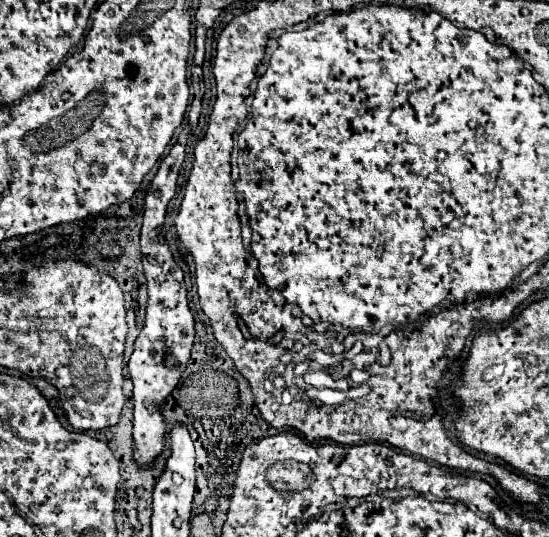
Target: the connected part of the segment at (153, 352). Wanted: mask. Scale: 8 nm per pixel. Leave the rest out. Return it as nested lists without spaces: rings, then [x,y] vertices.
[[[182,130],[178,142],[170,148],[168,156],[162,160],[152,186],[146,194],[144,202],[143,222],[140,233],[140,246],[144,276],[148,280],[148,306],[146,306],[146,320],[144,328],[134,342],[134,352],[128,362],[128,374],[134,382],[134,458],[140,464],[150,464],[162,452],[162,440],[166,426],[162,422],[162,414],[158,404],[166,400],[166,396],[178,386],[178,378],[186,368],[190,358],[190,348],[194,344],[194,318],[188,308],[186,298],[186,284],[180,266],[172,260],[170,248],[166,246],[164,238],[154,238],[154,226],[162,226],[166,206],[176,192],[178,170],[184,160],[184,146],[188,140],[188,130]]]

